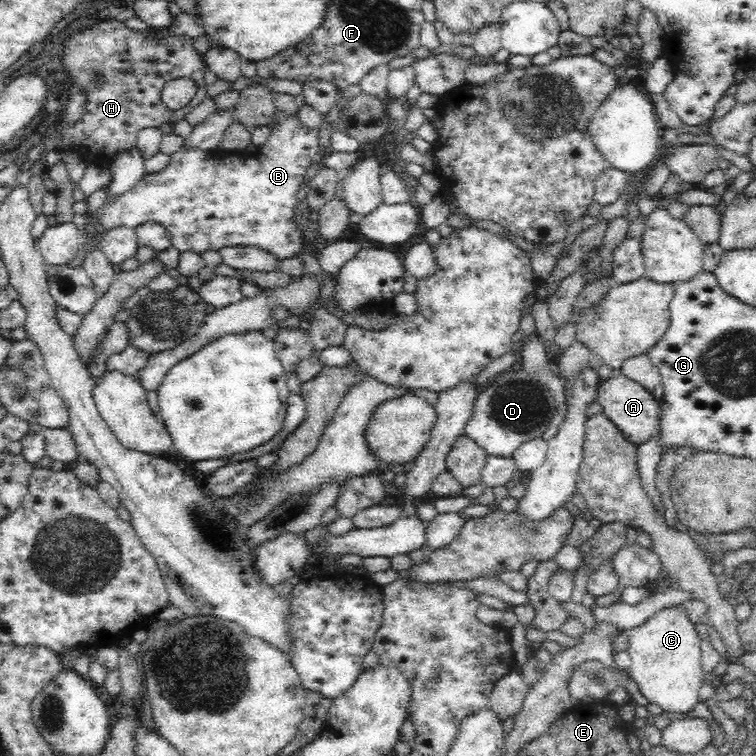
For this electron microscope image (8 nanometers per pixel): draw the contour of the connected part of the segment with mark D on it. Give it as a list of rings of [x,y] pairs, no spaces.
[[[528,367],[506,369],[489,379],[487,384],[479,388],[474,412],[463,428],[463,434],[473,440],[487,456],[511,458],[513,452],[526,441],[542,438],[546,434],[553,417],[557,412],[556,398],[550,393],[548,381],[544,381],[538,373],[530,371]]]

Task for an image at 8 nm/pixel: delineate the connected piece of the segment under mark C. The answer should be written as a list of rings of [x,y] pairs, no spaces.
[[[678,607],[662,610],[630,633],[631,666],[628,669],[640,694],[663,712],[688,713],[700,700],[698,690],[704,684],[699,633],[687,614]]]

